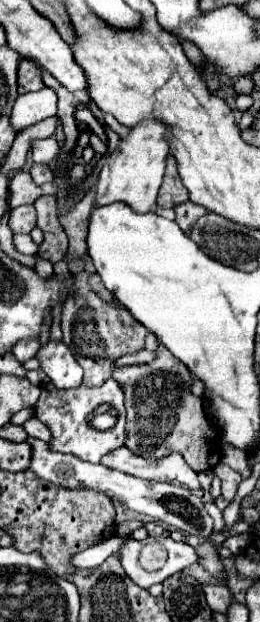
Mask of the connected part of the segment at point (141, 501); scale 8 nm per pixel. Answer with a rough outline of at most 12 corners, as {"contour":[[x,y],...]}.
{"contour":[[28,438],[36,476],[96,488],[130,510],[200,536],[198,564],[224,572],[212,518],[192,490],[134,478]]}

